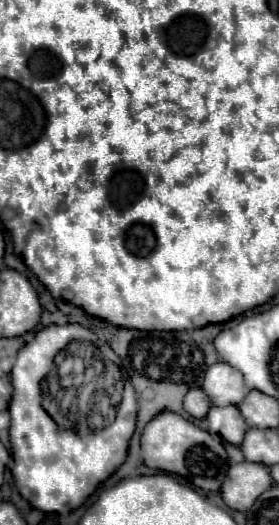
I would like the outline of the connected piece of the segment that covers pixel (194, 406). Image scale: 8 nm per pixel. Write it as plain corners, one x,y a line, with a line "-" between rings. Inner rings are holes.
191,388
191,390
185,394
183,408
185,408
185,412
191,414
193,418
205,418
205,414
207,414
209,408
211,408
211,400
205,396
205,392
203,392
201,388

